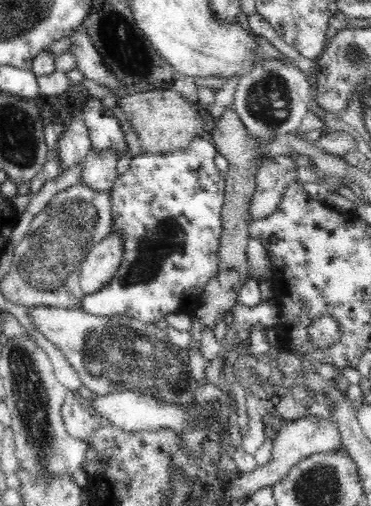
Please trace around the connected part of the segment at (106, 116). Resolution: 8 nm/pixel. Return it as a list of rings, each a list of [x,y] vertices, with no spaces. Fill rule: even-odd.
[[[88,99],[79,108],[79,116],[83,113],[83,121],[87,126],[92,147],[96,151],[114,151],[118,155],[118,160],[126,153],[130,153],[118,119],[102,101]]]

